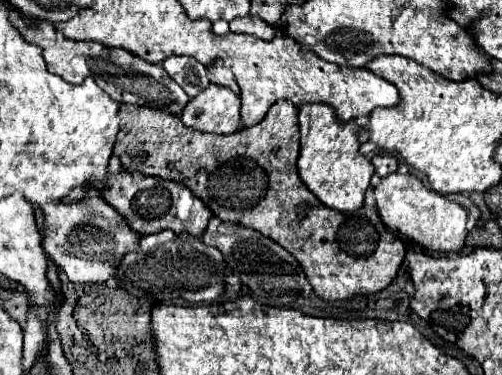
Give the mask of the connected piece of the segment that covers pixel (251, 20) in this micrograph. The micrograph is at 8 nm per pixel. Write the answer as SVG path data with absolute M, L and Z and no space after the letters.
M240 16L240 18L234 18L230 22L230 30L232 32L252 34L252 36L262 38L266 42L270 42L276 36L276 28L272 24L266 24L266 20L262 20L260 16Z

